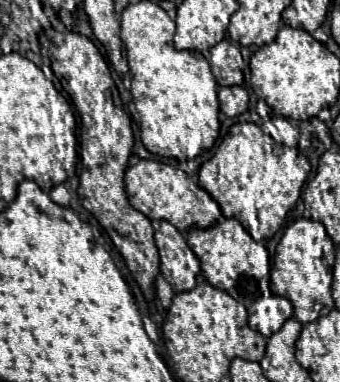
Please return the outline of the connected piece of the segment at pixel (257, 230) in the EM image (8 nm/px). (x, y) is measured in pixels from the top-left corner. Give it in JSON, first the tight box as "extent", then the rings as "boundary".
{"extent":[199,122,311,240],"boundary":[[[253,122],[231,126],[211,160],[199,170],[199,186],[211,194],[225,218],[235,218],[253,240],[269,240],[283,224],[287,212],[299,200],[311,172],[309,160],[297,150],[277,144]]]}

